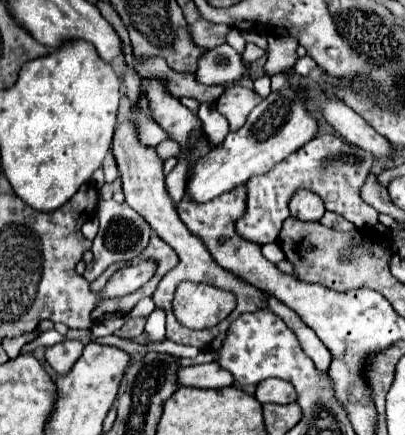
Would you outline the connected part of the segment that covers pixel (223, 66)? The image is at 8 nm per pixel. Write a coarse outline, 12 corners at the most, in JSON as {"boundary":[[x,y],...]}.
{"boundary":[[229,44],[207,50],[197,80],[229,86],[245,74]]}

